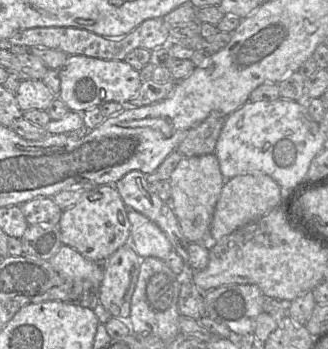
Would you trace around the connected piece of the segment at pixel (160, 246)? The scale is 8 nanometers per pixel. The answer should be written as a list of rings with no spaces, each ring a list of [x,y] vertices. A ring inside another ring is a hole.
[[[127,209],[130,222],[130,244],[143,259],[155,257],[165,261],[172,245],[164,232],[150,219],[134,209]]]

